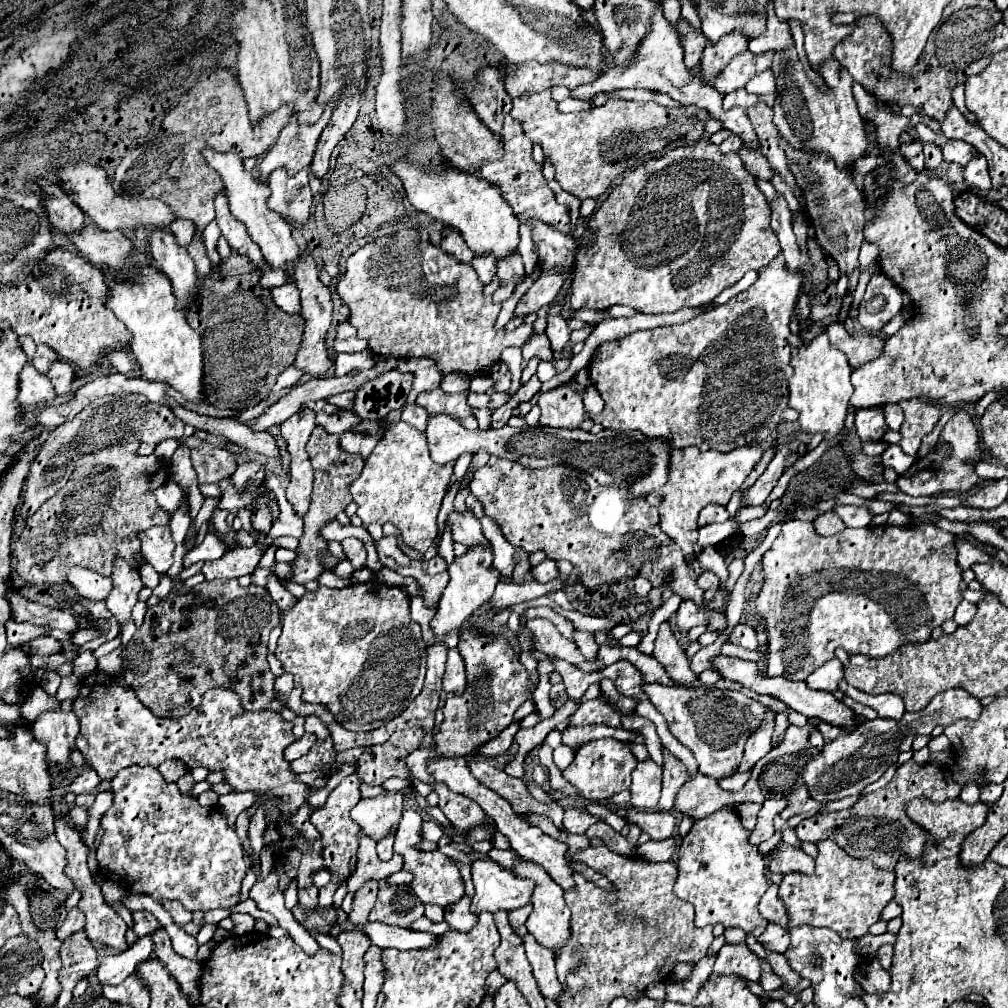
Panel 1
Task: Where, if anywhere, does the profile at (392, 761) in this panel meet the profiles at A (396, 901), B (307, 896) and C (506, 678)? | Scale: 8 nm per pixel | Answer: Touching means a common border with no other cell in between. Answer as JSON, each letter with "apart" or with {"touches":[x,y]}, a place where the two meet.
{"A":"apart","B":"apart","C":{"touches":[405,762]}}

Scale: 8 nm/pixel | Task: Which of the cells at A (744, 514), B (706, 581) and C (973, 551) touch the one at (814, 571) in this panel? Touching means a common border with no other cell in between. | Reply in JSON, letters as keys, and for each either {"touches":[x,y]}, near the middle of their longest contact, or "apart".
{"A":"apart","B":"apart","C":{"touches":[956,555]}}

